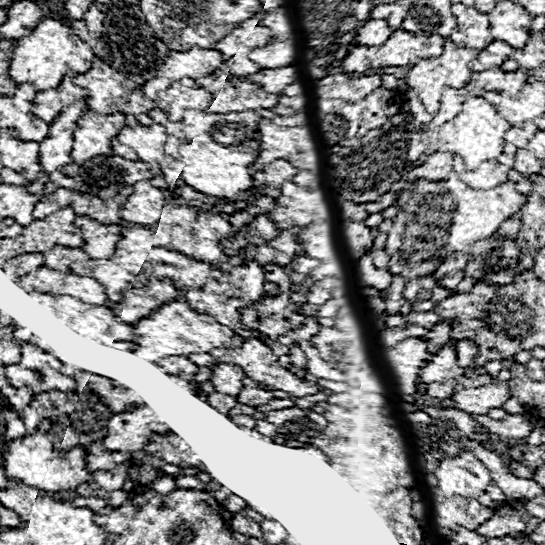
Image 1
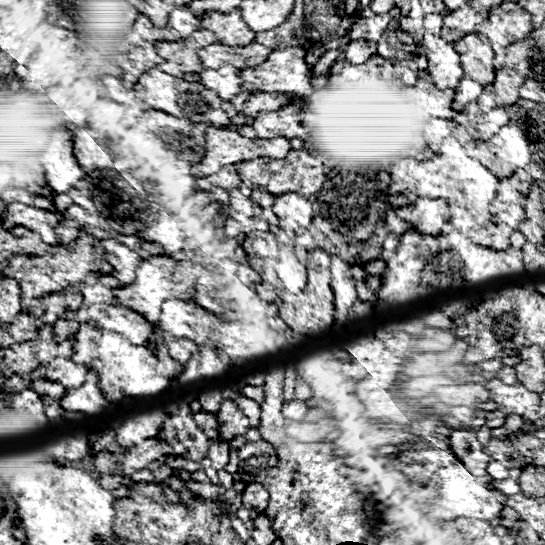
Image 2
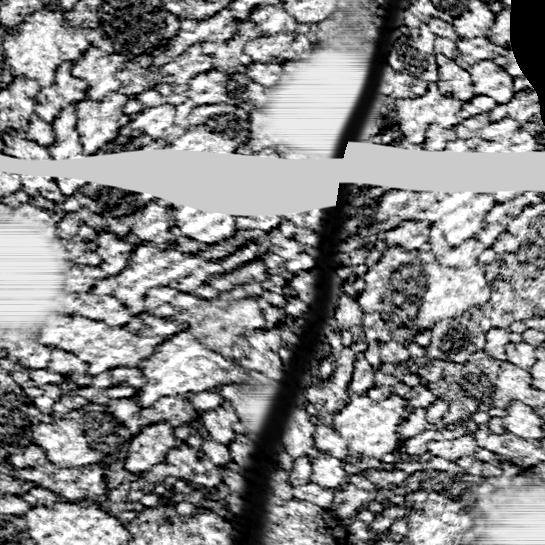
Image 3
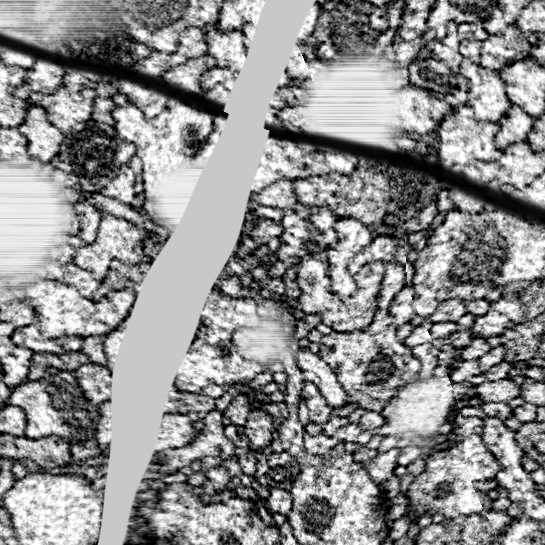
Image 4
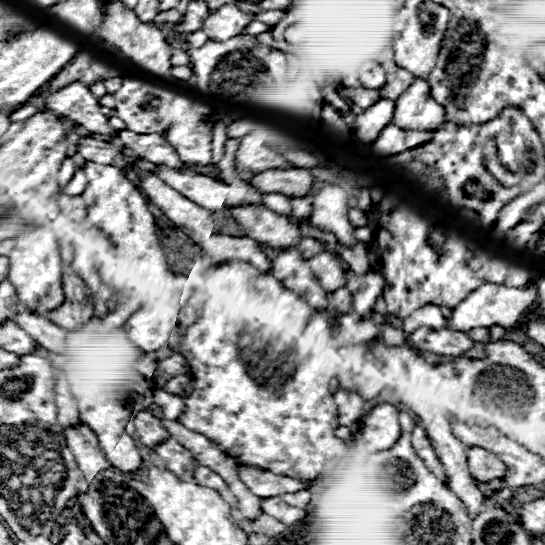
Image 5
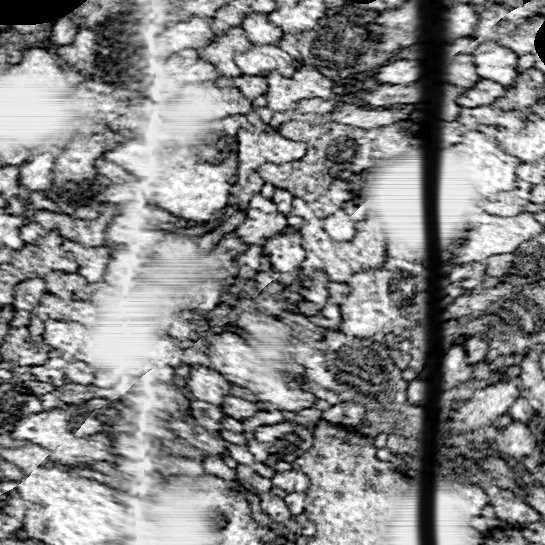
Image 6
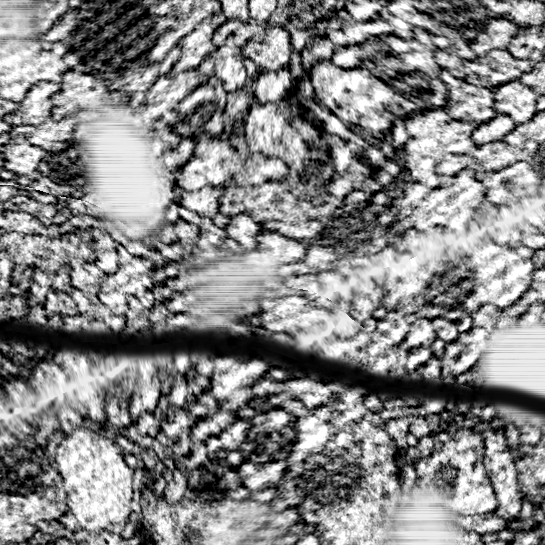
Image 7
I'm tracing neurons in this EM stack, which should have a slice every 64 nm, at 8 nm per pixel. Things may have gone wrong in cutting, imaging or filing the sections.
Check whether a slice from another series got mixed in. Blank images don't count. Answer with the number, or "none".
5

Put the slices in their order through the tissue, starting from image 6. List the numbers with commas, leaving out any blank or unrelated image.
6, 1, 3, 2, 4, 7

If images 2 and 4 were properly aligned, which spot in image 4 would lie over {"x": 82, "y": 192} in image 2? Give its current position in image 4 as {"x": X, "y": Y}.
{"x": 63, "y": 158}

